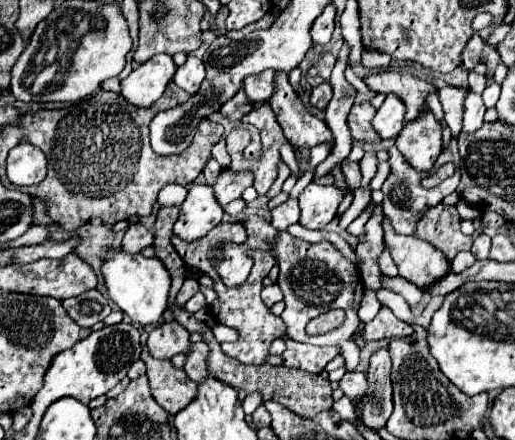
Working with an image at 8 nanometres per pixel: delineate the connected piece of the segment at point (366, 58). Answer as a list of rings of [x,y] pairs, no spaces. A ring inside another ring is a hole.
[[[365,51],[363,53],[363,59],[361,59],[361,67],[369,69],[369,71],[375,71],[375,69],[383,69],[389,65],[389,55],[381,55],[381,53],[375,53],[375,51]]]

